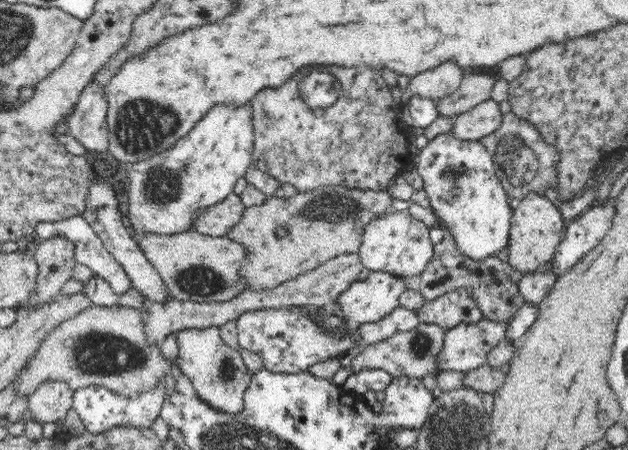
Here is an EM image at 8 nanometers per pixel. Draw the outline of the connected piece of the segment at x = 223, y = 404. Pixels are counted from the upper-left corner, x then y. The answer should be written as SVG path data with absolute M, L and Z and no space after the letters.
M218 327L184 329L176 332L178 343L177 365L189 378L195 393L214 411L235 417L243 413L244 393L251 383L252 374L239 350L227 346L219 336Z

